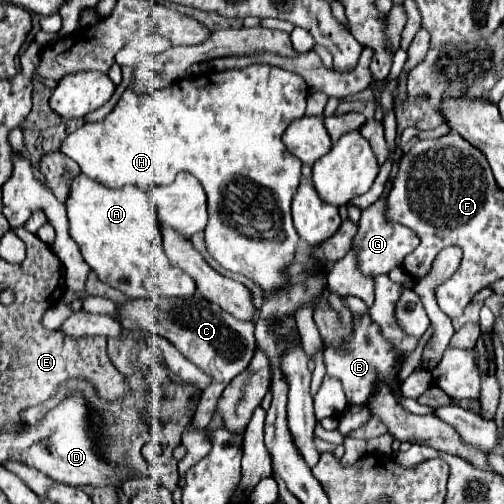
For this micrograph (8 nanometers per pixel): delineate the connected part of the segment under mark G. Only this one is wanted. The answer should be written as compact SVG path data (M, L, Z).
M379 198L373 206L369 206L359 220L359 230L355 236L357 242L357 256L359 256L359 268L367 276L377 276L389 273L393 268L401 266L403 258L419 246L419 236L405 228L405 226L391 226L383 220L383 204L385 200Z

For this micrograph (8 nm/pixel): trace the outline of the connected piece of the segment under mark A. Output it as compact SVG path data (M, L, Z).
M81 174L75 178L75 186L71 186L71 198L67 200L67 216L71 222L71 238L77 242L83 260L97 274L97 278L117 290L121 290L129 298L151 298L151 296L167 296L167 298L189 298L195 294L195 282L179 268L173 268L169 258L163 252L163 228L157 218L155 202L139 188L107 188L97 180L91 180Z

